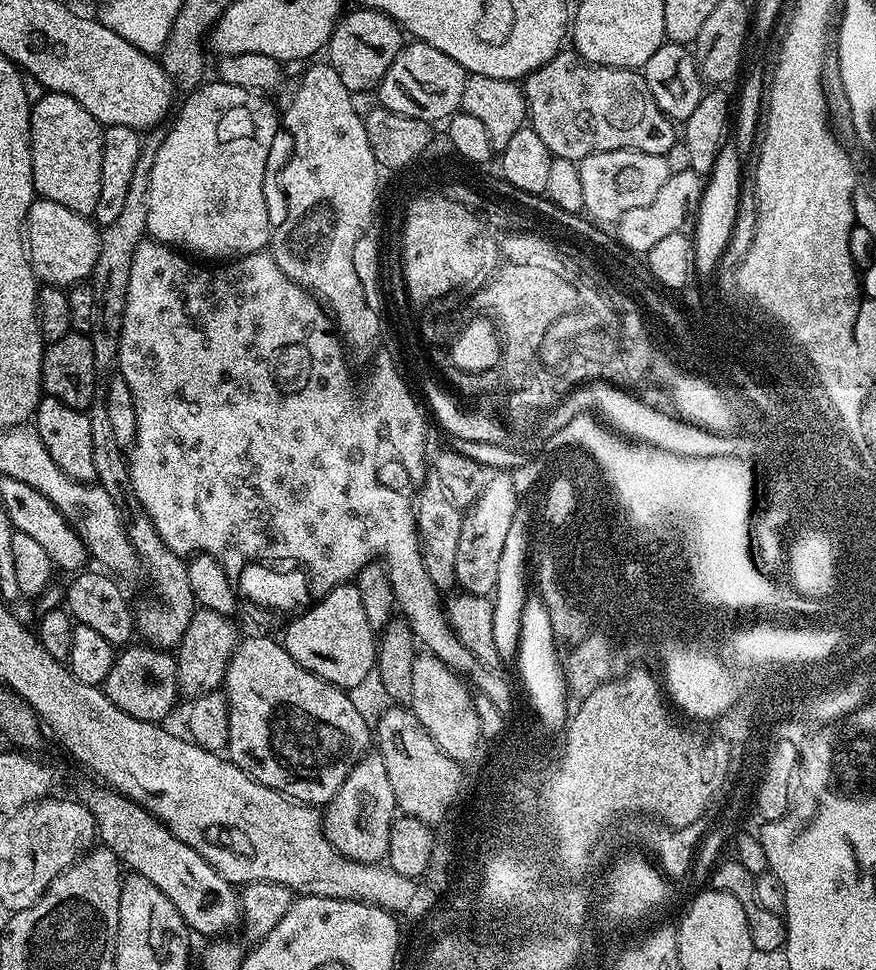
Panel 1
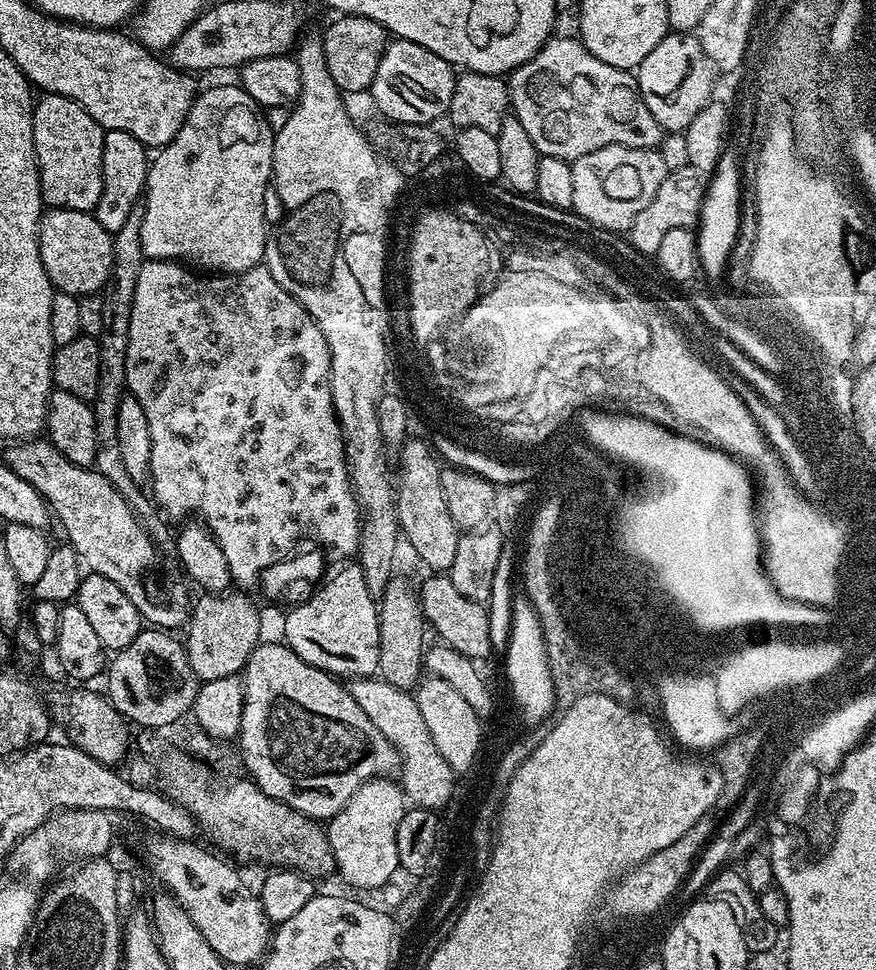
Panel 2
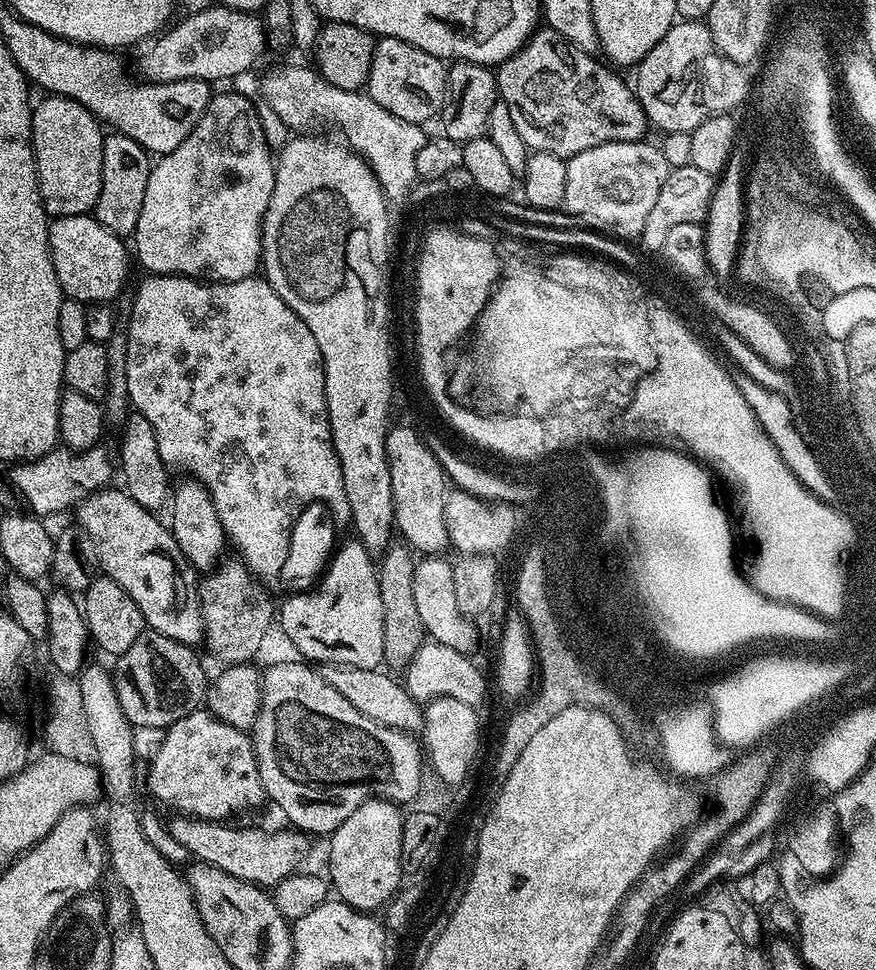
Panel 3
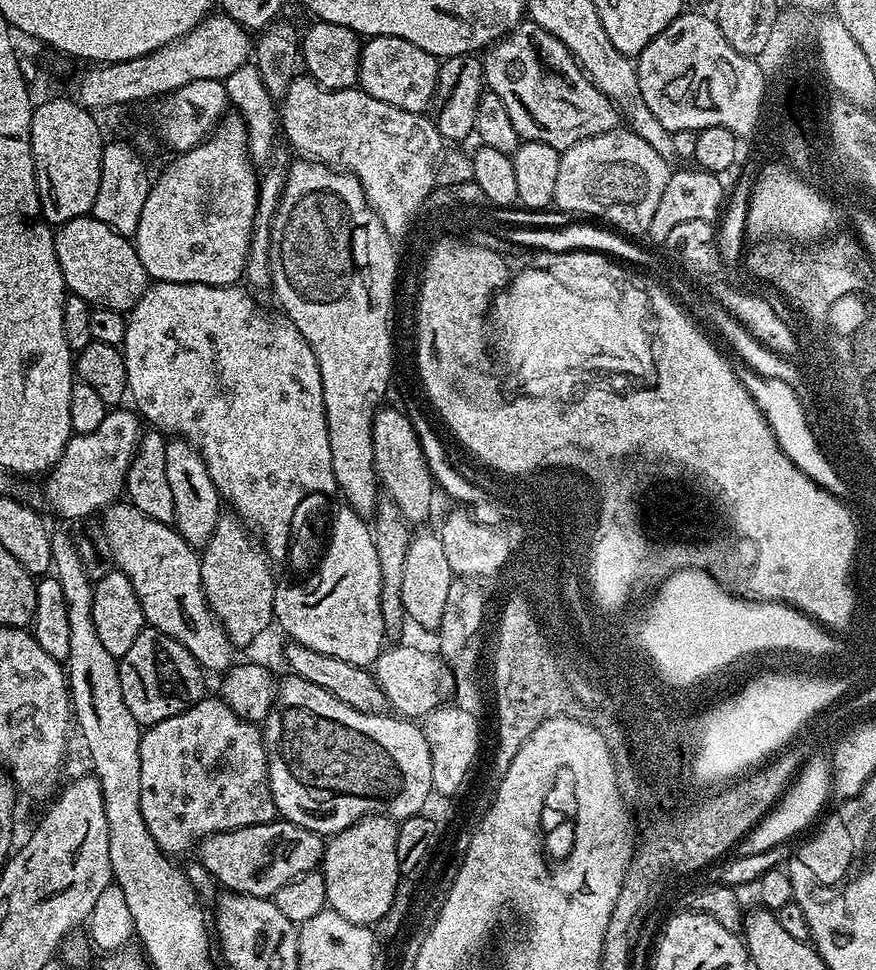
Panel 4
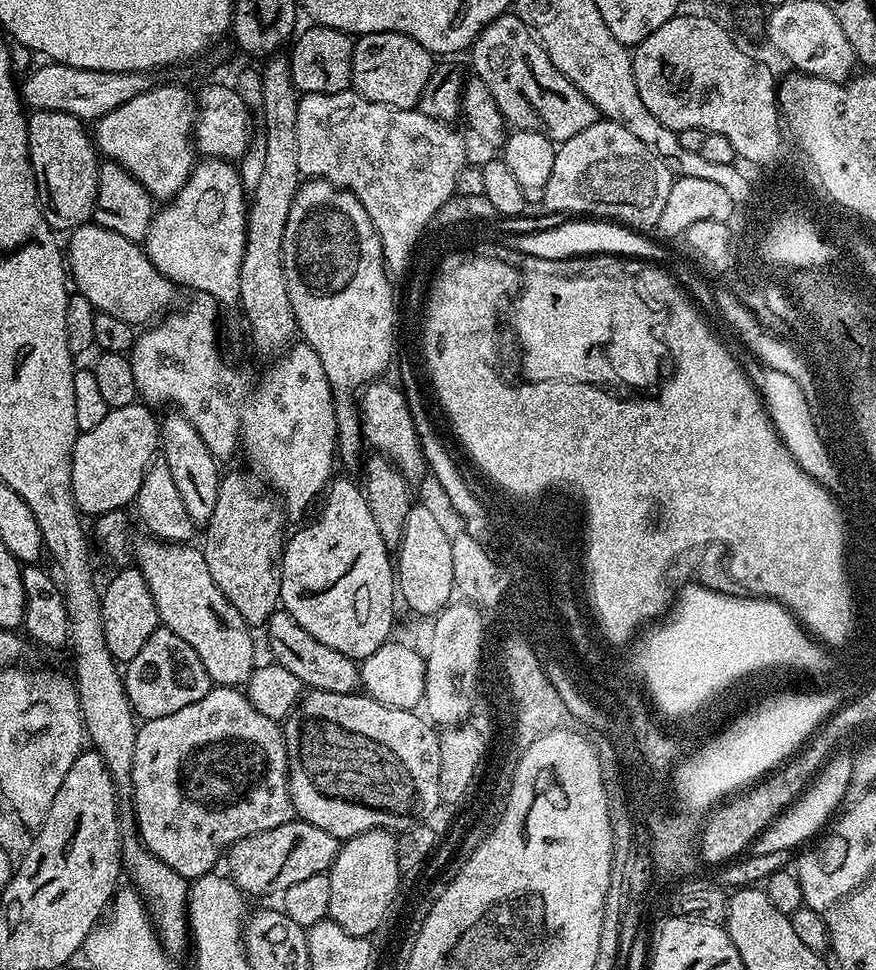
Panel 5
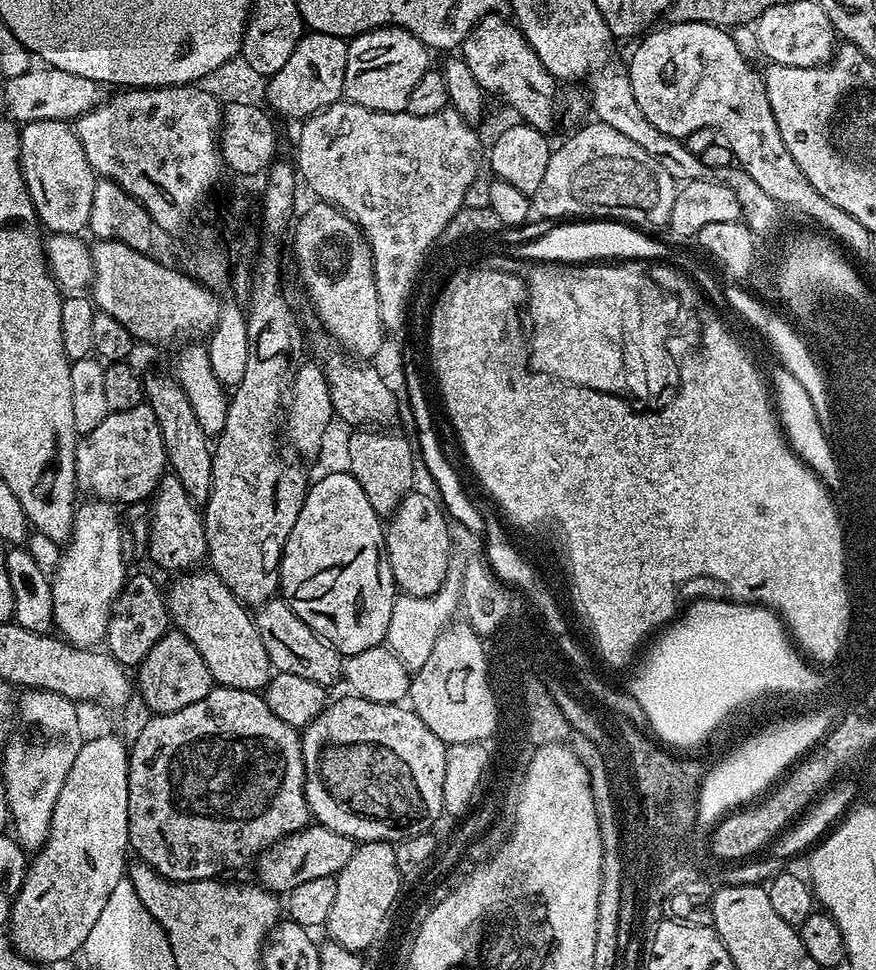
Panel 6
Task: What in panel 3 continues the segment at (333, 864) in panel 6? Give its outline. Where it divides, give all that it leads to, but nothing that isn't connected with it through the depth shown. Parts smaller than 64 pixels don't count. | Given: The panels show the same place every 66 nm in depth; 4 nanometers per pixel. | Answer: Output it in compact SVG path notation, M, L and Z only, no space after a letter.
M194 816L175 817L176 821L169 826L168 832L176 844L181 844L190 855L201 864L209 864L226 874L230 874L238 880L244 880L247 884L259 884L265 890L275 889L287 876L293 876L301 871L304 859L308 856L309 837L299 830L287 830L288 832L267 832L264 828L228 828L227 823L214 820L197 820Z

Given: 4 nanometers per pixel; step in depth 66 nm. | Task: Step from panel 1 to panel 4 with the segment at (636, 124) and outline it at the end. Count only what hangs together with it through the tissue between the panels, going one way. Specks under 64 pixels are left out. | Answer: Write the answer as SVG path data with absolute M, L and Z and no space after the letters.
M531 18L517 24L503 40L491 45L483 53L482 63L487 91L500 97L521 141L546 142L546 146L563 150L586 138L594 138L621 127L622 117L616 105L598 90L593 80L588 79L570 50L566 50L558 38L542 30L542 26L535 24Z

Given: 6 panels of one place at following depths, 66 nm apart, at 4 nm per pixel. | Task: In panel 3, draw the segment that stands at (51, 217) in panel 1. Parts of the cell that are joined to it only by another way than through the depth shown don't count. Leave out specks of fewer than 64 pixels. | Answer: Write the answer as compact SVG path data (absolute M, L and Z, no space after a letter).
M85 214L83 216L58 216L55 217L48 225L48 245L50 246L50 254L54 262L54 270L58 274L58 282L60 283L60 291L64 293L65 297L70 300L79 300L85 306L94 304L102 304L105 302L112 302L112 299L119 294L124 288L124 283L128 280L128 256L130 260L130 252L124 249L125 241L121 237L116 236L110 230L106 230L106 226L102 226L96 221L95 215Z

